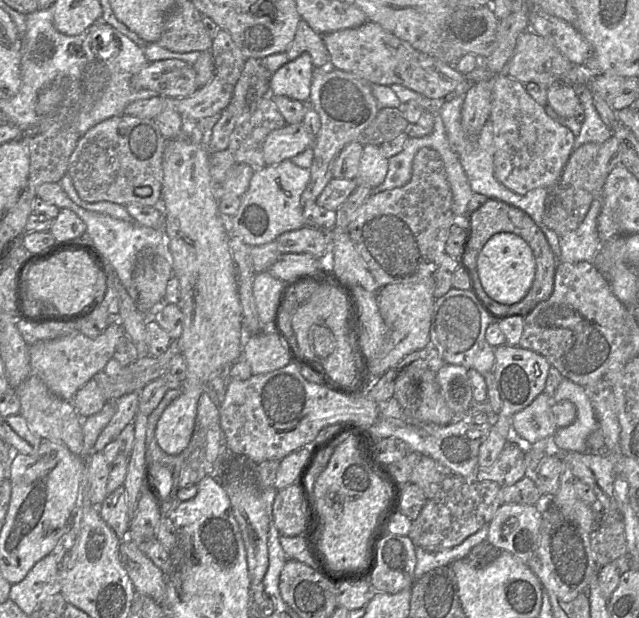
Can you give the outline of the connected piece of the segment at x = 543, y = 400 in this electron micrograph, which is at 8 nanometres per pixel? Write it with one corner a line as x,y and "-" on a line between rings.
544,392
540,393
530,405
515,413
512,418
512,429
532,445
541,439
550,440
558,430
552,413
552,406
555,403
553,398
550,398

